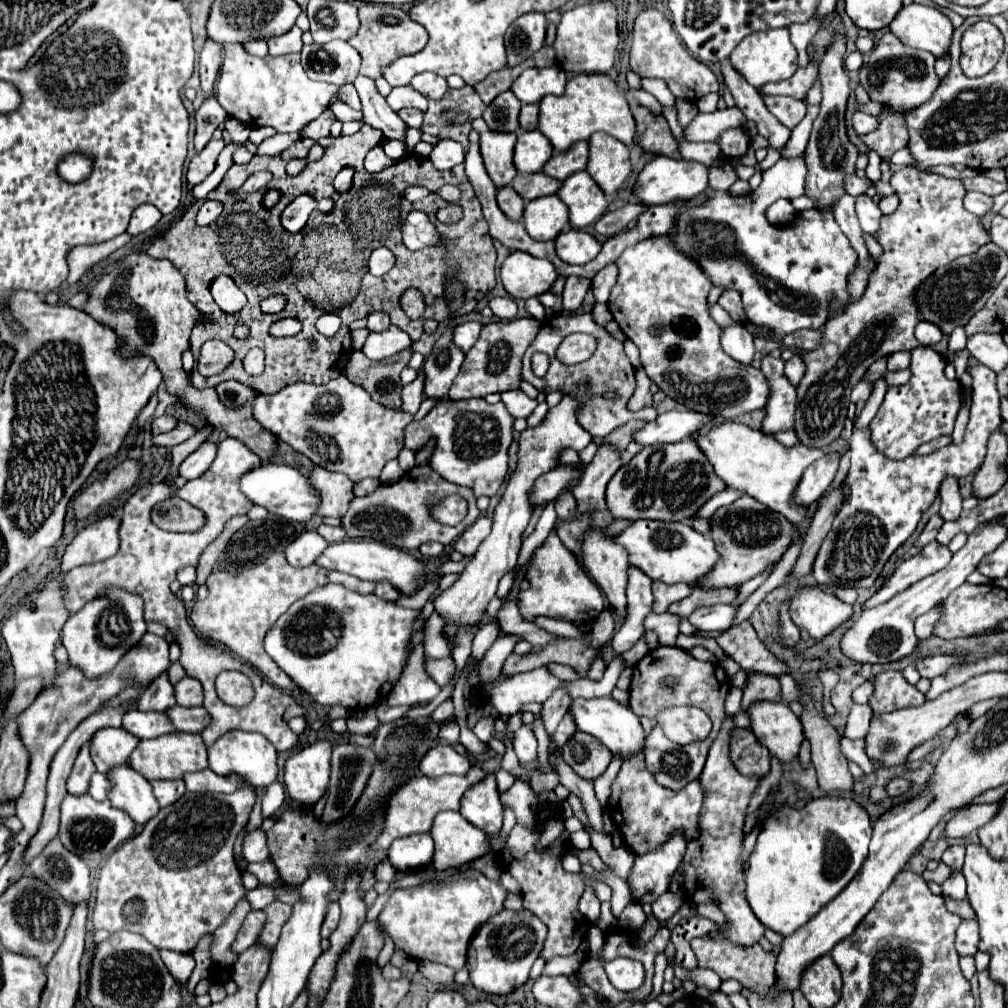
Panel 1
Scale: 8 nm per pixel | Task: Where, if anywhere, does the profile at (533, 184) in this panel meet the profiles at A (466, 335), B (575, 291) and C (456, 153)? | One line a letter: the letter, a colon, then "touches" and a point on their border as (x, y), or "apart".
A: apart
B: apart
C: apart

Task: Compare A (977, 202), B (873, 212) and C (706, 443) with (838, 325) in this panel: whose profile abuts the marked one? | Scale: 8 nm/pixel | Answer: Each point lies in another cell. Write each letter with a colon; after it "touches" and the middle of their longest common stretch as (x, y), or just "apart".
A: touches (967, 209)
B: touches (878, 227)
C: touches (811, 447)

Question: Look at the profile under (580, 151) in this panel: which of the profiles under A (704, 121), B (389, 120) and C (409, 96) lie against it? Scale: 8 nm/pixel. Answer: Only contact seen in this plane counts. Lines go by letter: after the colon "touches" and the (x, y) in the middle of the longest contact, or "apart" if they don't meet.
A: apart
B: apart
C: apart

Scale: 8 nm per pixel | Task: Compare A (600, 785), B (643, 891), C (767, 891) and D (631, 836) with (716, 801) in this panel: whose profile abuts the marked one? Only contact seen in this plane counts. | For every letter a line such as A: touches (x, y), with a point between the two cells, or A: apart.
A: apart
B: touches (682, 856)
C: touches (747, 899)
D: touches (699, 811)

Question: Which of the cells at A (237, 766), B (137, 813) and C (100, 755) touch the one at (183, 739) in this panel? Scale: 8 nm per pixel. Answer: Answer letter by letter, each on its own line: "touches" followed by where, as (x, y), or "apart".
A: touches (206, 757)
B: touches (138, 771)
C: touches (132, 752)

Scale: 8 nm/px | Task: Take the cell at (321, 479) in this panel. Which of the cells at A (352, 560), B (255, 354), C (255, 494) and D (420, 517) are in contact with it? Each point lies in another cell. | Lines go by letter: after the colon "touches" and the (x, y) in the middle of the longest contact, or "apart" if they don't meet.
A: apart
B: apart
C: touches (319, 492)
D: touches (348, 508)

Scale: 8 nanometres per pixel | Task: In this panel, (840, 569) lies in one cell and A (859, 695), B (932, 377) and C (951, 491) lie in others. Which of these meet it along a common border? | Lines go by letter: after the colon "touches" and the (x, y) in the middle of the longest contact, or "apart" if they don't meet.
A: apart
B: touches (881, 453)
C: touches (943, 482)

